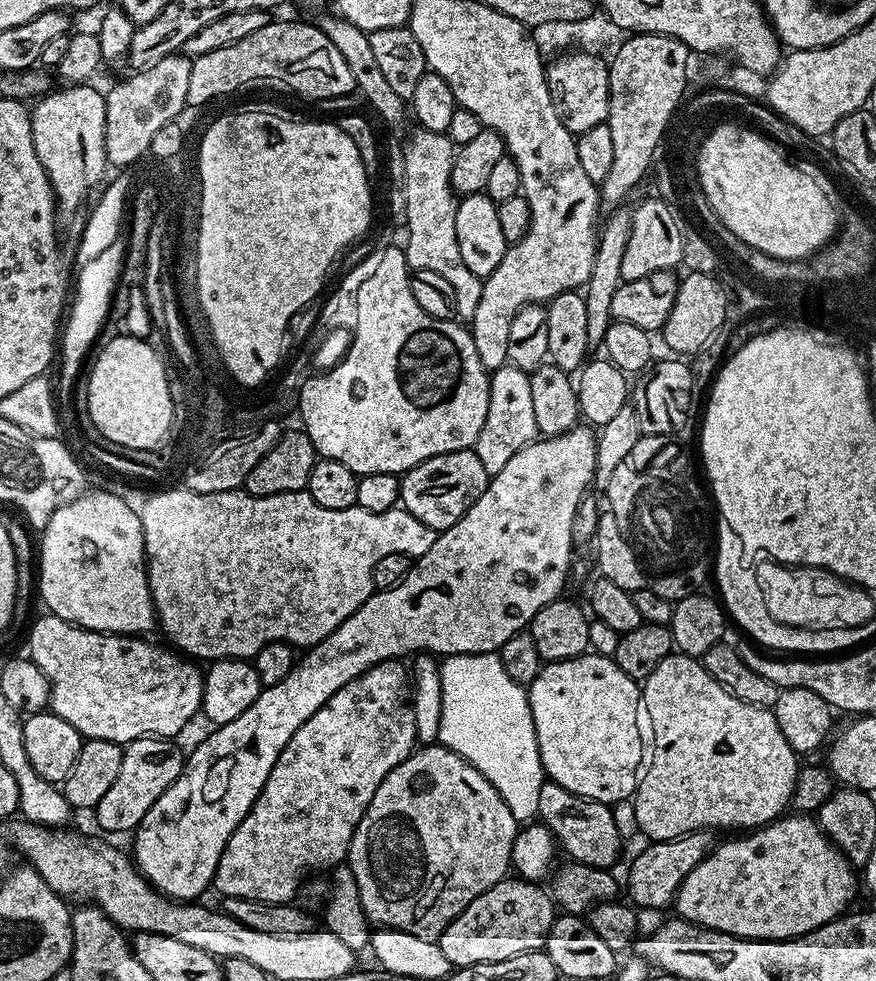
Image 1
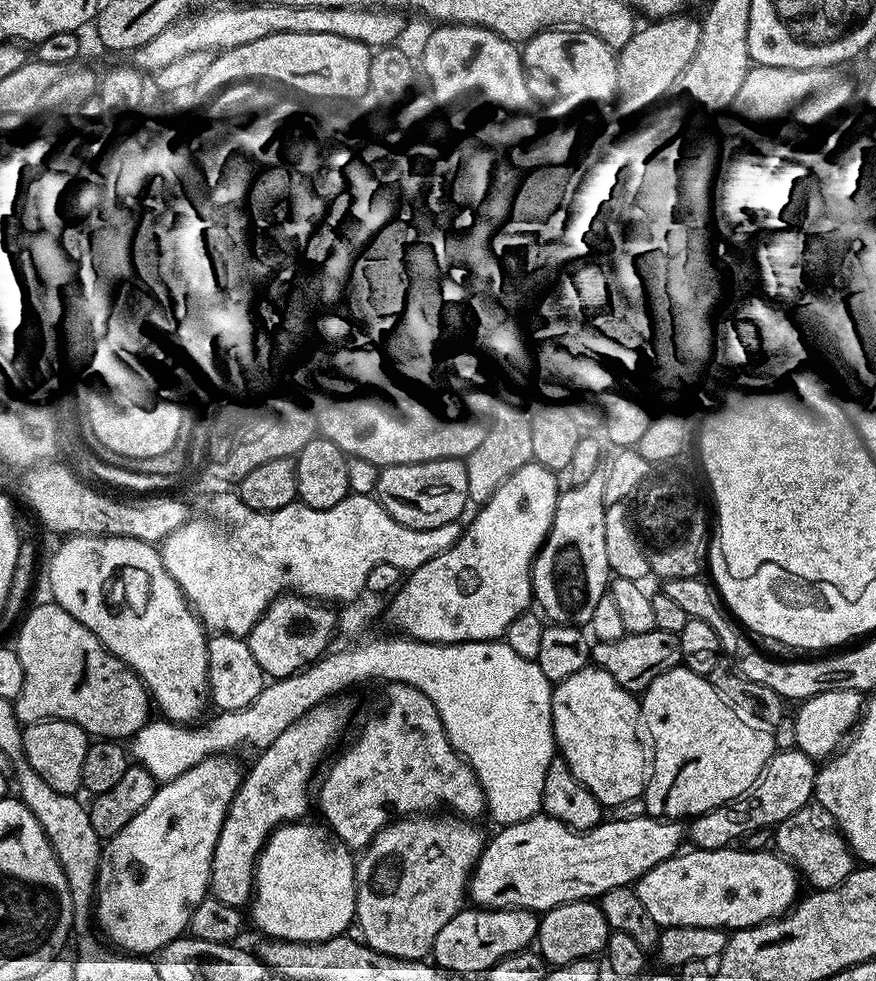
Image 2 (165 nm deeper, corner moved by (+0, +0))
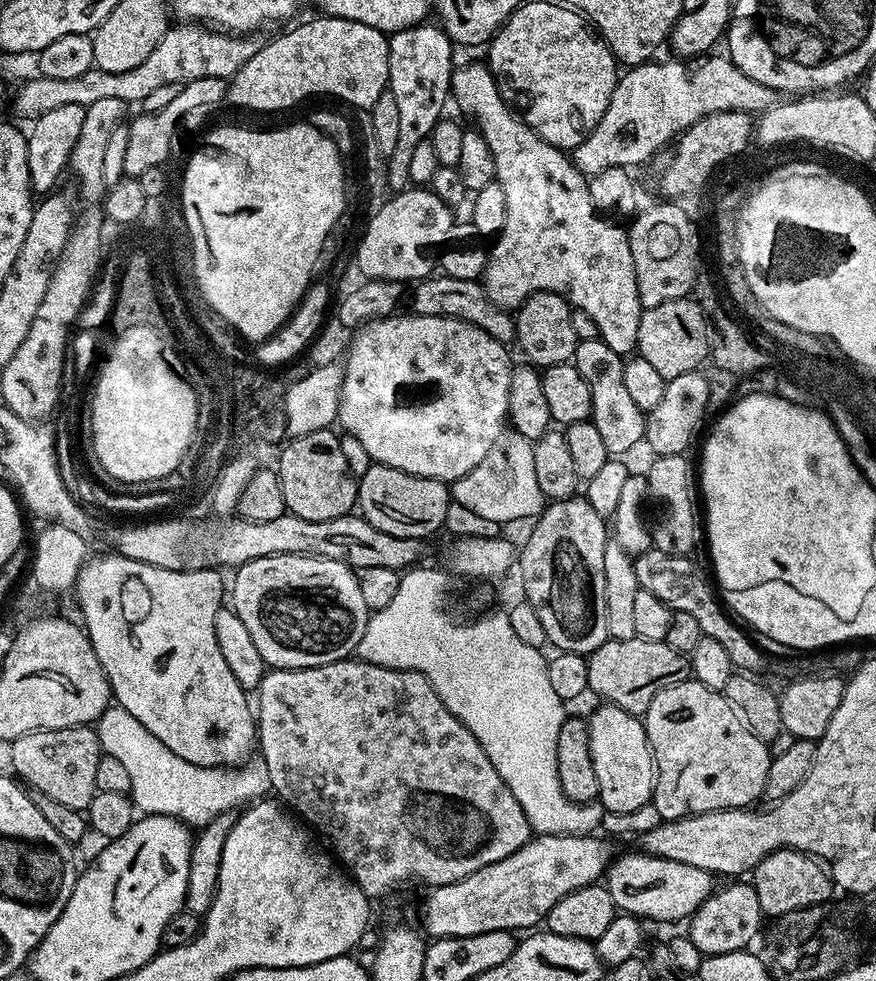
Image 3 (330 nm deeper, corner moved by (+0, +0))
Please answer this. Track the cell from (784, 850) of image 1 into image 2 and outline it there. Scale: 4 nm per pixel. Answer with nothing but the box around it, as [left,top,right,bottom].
[634,846,801,930]

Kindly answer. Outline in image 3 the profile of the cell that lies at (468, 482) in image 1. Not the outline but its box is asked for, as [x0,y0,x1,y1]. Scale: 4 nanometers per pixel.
[358,463,454,540]

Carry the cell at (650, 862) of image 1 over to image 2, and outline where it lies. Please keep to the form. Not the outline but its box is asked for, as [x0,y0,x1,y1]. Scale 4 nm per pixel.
[689,749,817,849]

